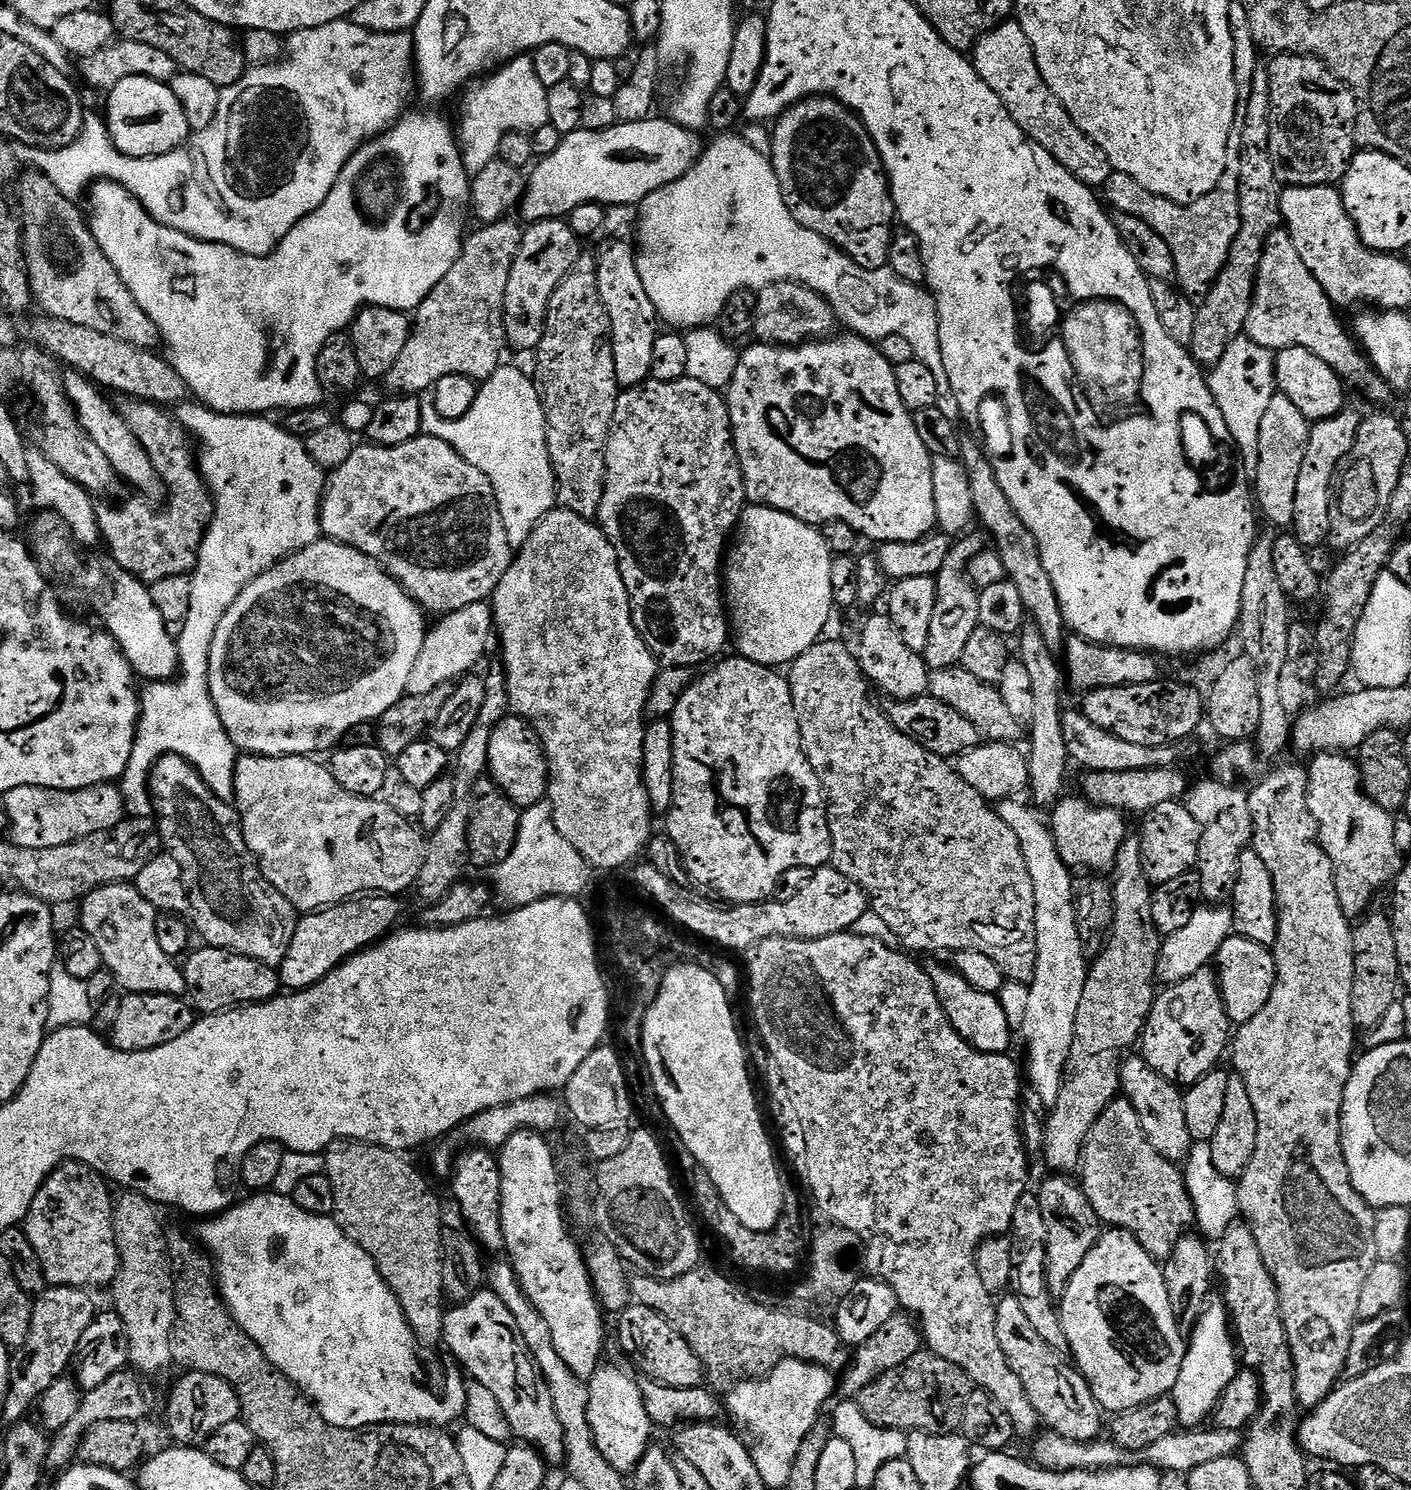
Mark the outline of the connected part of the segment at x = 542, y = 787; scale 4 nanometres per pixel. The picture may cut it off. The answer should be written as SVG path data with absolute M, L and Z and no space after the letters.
M510 714L498 722L490 738L490 758L487 775L501 792L523 810L541 803L548 795L548 759L540 747L540 739L532 725L522 717Z

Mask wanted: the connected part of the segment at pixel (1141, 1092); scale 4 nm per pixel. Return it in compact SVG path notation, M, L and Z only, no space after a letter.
M1142 1058L1125 1059L1120 1065L1120 1086L1123 1099L1129 1100L1138 1110L1142 1130L1150 1138L1150 1146L1162 1154L1162 1158L1173 1162L1187 1161L1194 1143L1190 1129L1186 1126L1184 1092L1177 1085L1171 1084L1162 1074L1158 1074Z

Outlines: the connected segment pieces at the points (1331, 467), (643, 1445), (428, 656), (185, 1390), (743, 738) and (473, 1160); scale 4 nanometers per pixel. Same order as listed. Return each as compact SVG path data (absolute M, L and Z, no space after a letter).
M1345 410L1329 420L1317 420L1311 425L1306 446L1306 458L1302 458L1302 470L1298 474L1298 491L1294 494L1294 518L1290 528L1296 541L1304 548L1315 550L1319 544L1328 544L1330 530L1330 498L1336 478L1336 468L1350 454L1354 438L1360 429L1361 413Z
M607 1364L597 1368L593 1376L587 1377L588 1421L602 1458L606 1458L614 1470L630 1474L653 1443L654 1425L650 1414L646 1414L644 1389L639 1383L636 1385L637 1377L627 1376L622 1369Z
M487 603L466 606L457 612L450 612L439 617L436 625L427 629L418 662L410 669L407 695L430 694L438 686L452 684L469 675L472 668L484 656L488 648L488 639L494 636L494 621L491 607Z
M188 1370L183 1375L168 1396L168 1432L177 1445L204 1446L226 1422L241 1419L240 1399L230 1382L214 1374Z
M732 654L729 660L723 660L716 662L721 664L713 663L705 676L697 675L693 679L670 717L674 730L674 802L673 808L666 813L666 834L676 843L676 851L684 862L684 872L692 875L702 887L717 892L724 900L732 900L728 902L733 905L759 904L775 893L772 891L775 890L776 883L787 872L792 872L795 868L815 870L825 867L831 861L832 835L828 825L830 804L818 774L812 769L804 753L804 743L798 730L798 718L794 714L794 702L787 679L781 673L779 676L775 667L747 660L739 654Z
M479 1146L469 1147L457 1155L454 1165L454 1179L451 1181L452 1192L456 1195L456 1204L464 1215L467 1231L485 1253L504 1252L504 1235L502 1234L502 1178L500 1177L499 1159L489 1149Z

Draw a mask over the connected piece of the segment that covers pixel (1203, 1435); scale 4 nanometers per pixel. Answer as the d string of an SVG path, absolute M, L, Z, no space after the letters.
M1212 1426L1209 1427L1209 1432L1205 1430L1177 1430L1172 1435L1162 1438L1162 1441L1154 1442L1153 1446L1148 1446L1146 1450L1137 1453L1128 1452L1118 1447L1111 1440L1101 1438L1092 1440L1090 1443L1076 1443L1073 1440L1062 1438L1056 1432L1043 1431L1034 1441L1034 1457L1033 1461L1042 1468L1048 1468L1057 1472L1068 1472L1070 1469L1086 1469L1088 1471L1101 1471L1109 1468L1131 1467L1133 1462L1139 1464L1149 1464L1152 1467L1157 1467L1168 1472L1181 1472L1187 1474L1193 1472L1198 1466L1202 1466L1202 1462L1210 1462L1214 1458L1226 1458L1227 1456L1235 1456L1241 1451L1242 1436L1241 1433L1231 1432L1230 1430L1222 1430L1221 1428Z

